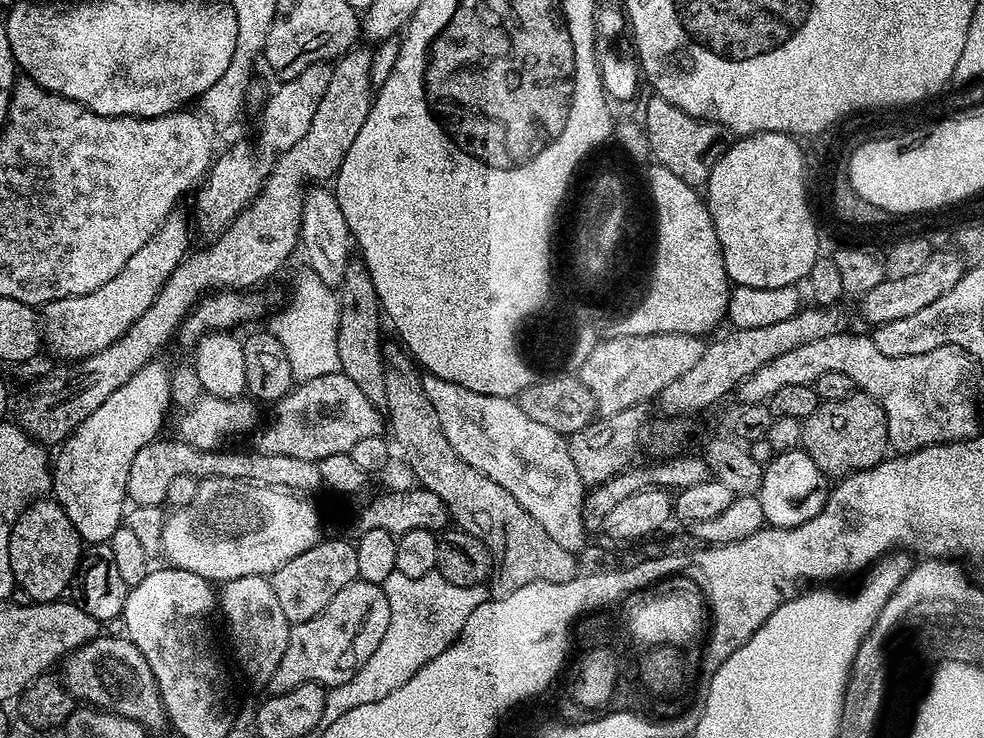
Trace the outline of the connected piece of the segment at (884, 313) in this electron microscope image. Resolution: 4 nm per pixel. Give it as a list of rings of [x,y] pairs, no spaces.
[[[933,251],[932,257],[922,266],[922,270],[917,270],[914,274],[909,274],[906,278],[885,278],[874,286],[874,290],[864,293],[859,297],[860,316],[871,326],[879,326],[886,322],[898,322],[898,318],[910,318],[910,314],[918,314],[918,310],[923,310],[930,306],[930,302],[938,302],[942,294],[950,294],[954,286],[964,277],[966,271],[966,261],[959,251],[952,252]]]

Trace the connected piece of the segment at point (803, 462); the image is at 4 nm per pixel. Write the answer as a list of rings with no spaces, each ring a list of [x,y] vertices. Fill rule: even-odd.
[[[804,451],[778,452],[764,470],[764,481],[758,493],[762,502],[762,514],[765,521],[773,528],[797,528],[810,518],[814,518],[828,501],[829,485],[826,477],[818,466],[814,466],[814,458]]]

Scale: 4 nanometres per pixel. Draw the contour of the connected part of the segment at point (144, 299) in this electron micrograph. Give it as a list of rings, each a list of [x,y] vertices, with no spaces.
[[[173,210],[166,218],[166,222],[162,222],[162,226],[158,226],[158,230],[154,230],[154,234],[150,234],[150,242],[146,242],[146,246],[141,246],[130,257],[130,262],[126,262],[126,266],[122,266],[122,270],[118,274],[114,274],[114,278],[110,278],[110,282],[106,282],[106,286],[98,286],[98,290],[94,290],[90,294],[71,296],[65,300],[55,300],[43,305],[43,347],[49,348],[54,355],[61,356],[64,359],[61,361],[64,362],[83,360],[85,356],[93,356],[106,350],[106,346],[110,346],[119,336],[123,336],[126,330],[130,330],[130,326],[134,326],[134,322],[138,322],[138,318],[142,318],[142,314],[146,314],[146,310],[150,310],[154,298],[158,298],[158,294],[170,278],[170,274],[174,274],[174,270],[182,263],[185,256],[189,255],[190,249],[193,247],[193,245],[191,246],[192,234],[194,235],[194,228],[189,217],[187,220],[180,210]]]

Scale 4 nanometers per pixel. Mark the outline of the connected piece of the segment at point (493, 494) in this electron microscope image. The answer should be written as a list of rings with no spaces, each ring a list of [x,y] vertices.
[[[399,343],[384,344],[384,366],[386,368],[386,424],[390,429],[390,436],[392,432],[391,439],[399,451],[400,448],[404,451],[413,474],[420,479],[417,480],[419,487],[438,494],[455,527],[477,536],[488,548],[488,553],[492,555],[491,595],[514,596],[518,590],[522,590],[522,586],[530,586],[534,582],[573,580],[578,574],[577,557],[571,552],[562,550],[562,546],[558,546],[558,542],[554,542],[554,538],[550,538],[550,534],[546,534],[546,530],[542,530],[542,526],[538,526],[538,522],[534,522],[534,518],[530,518],[530,514],[522,510],[514,494],[502,490],[502,486],[498,486],[494,478],[486,478],[486,474],[474,470],[474,466],[458,458],[450,442],[446,442],[446,434],[442,434],[442,422],[438,422],[438,413],[434,411],[434,406],[430,406],[430,398],[426,398],[426,390],[422,390],[421,371]]]

